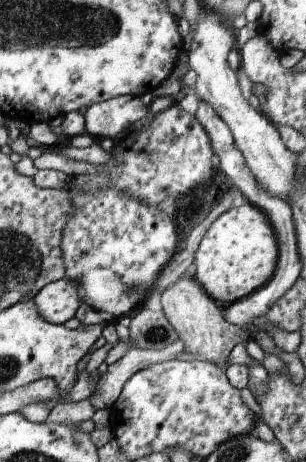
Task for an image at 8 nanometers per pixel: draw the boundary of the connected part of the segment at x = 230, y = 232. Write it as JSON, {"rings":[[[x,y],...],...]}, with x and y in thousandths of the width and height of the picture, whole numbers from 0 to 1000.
{"rings":[[[804,437],[784,448],[758,446],[686,487],[667,515],[654,522],[634,556],[641,591],[631,602],[657,610],[663,626],[680,630],[680,636],[703,645],[706,654],[722,654],[725,660],[742,665],[761,654],[804,645],[830,630],[863,621],[895,593],[908,556],[912,528],[905,506],[882,474],[837,444]]]}

